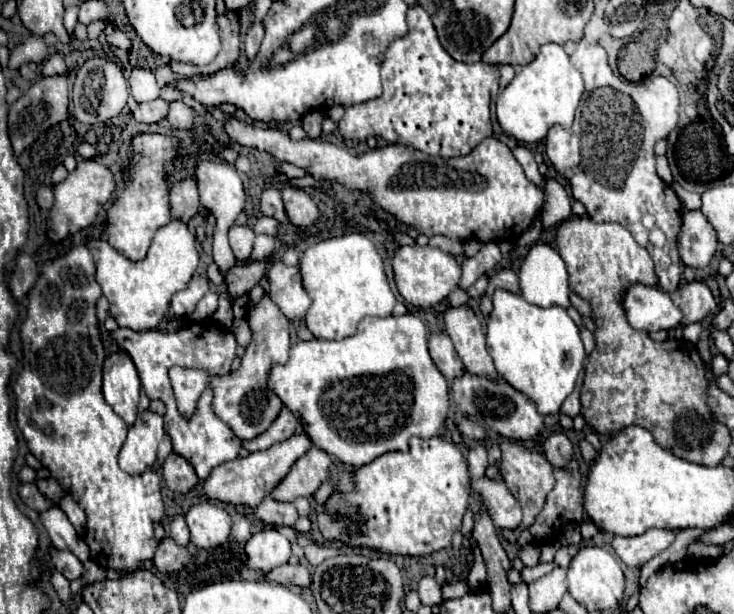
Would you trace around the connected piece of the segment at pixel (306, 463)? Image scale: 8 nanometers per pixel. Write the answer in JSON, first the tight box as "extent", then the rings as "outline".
{"extent":[272,449,332,503],"outline":[[[308,449],[284,477],[284,481],[272,491],[272,499],[292,503],[296,497],[310,497],[330,475],[332,457],[322,449]]]}

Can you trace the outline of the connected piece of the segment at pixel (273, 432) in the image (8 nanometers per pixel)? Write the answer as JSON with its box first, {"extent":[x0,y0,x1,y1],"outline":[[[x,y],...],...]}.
{"extent":[241,407,300,451],"outline":[[[282,407],[276,421],[262,435],[258,435],[256,439],[250,439],[250,441],[241,441],[241,444],[248,451],[264,451],[264,449],[272,447],[274,443],[290,439],[294,433],[298,433],[298,427],[300,427],[300,421],[286,407]]]}

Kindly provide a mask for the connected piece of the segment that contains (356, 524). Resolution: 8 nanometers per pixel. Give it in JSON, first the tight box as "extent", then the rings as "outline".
{"extent":[316,437,470,555],"outline":[[[442,437],[412,439],[408,451],[388,451],[372,463],[354,471],[354,489],[350,493],[334,493],[326,499],[324,511],[316,515],[318,529],[326,541],[338,541],[346,547],[366,547],[388,555],[430,555],[450,545],[452,533],[460,527],[468,509],[470,479],[462,447]]]}

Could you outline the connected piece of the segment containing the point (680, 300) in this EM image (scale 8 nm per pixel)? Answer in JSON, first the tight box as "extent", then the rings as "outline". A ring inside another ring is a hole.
{"extent":[670,281,718,325],"outline":[[[692,281],[692,283],[684,283],[682,287],[678,287],[674,293],[670,293],[674,305],[682,311],[682,325],[688,323],[696,323],[700,321],[706,313],[714,311],[718,305],[710,293],[710,289],[706,287],[706,283],[702,281]]]}

